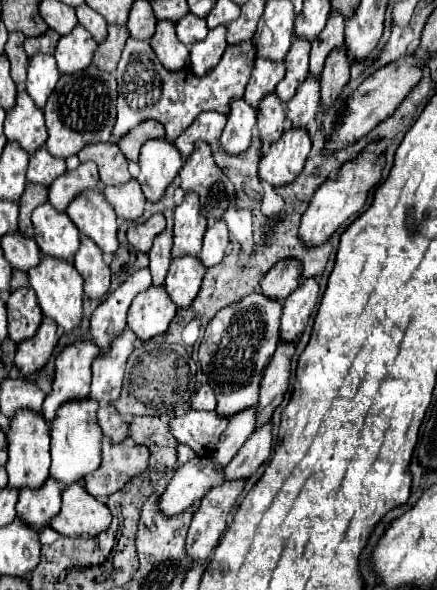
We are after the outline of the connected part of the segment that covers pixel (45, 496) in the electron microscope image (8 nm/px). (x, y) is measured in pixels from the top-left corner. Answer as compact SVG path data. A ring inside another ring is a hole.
M52 478L46 480L46 486L42 486L42 490L22 490L16 504L18 516L38 532L42 528L48 528L50 518L60 510L60 492L62 488Z

